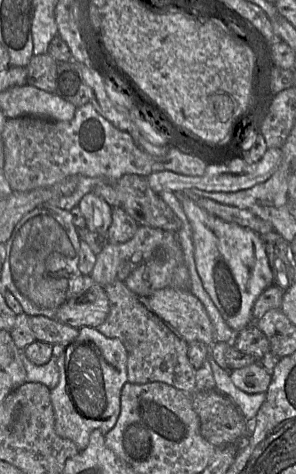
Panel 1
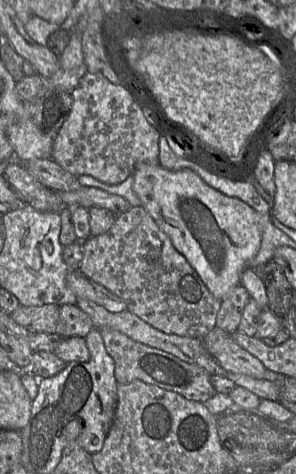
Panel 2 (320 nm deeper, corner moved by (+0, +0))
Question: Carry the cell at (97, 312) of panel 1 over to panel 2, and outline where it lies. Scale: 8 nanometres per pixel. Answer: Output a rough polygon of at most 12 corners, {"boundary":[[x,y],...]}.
{"boundary":[[56,304],[19,306],[11,318],[29,333],[57,333]]}

